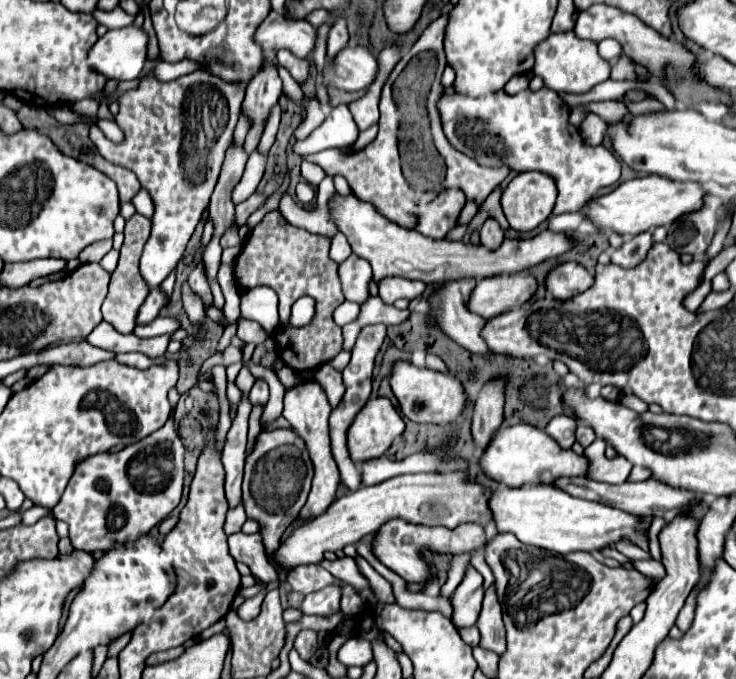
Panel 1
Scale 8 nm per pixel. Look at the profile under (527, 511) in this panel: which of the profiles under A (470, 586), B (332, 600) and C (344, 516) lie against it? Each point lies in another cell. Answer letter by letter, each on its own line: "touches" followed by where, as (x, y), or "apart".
A: apart
B: apart
C: touches (489, 506)

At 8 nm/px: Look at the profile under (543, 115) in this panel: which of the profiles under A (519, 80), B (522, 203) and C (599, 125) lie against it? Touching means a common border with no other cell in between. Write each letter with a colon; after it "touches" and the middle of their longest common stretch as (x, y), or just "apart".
A: touches (515, 94)
B: touches (550, 178)
C: touches (585, 140)

